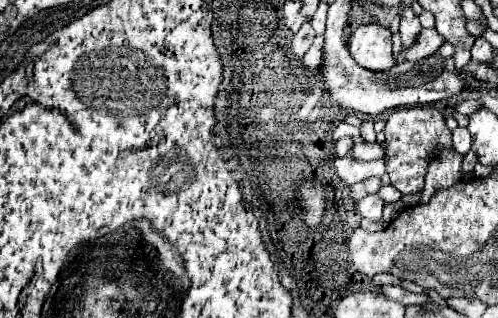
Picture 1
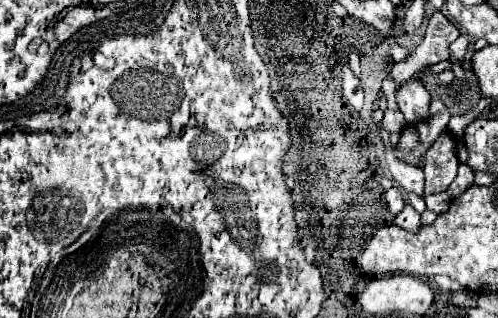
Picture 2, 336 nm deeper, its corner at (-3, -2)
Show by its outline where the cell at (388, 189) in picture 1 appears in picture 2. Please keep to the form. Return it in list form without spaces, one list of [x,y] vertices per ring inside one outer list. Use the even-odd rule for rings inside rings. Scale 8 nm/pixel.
[[[442,192],[425,196],[425,203],[427,209],[440,215],[448,210],[451,199],[446,192]]]

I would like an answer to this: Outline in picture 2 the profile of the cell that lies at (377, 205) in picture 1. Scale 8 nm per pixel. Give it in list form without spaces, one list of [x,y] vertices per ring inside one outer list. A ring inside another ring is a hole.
[[[392,187],[392,189],[386,191],[386,201],[388,201],[388,207],[390,207],[390,211],[394,215],[398,215],[404,209],[404,205],[406,205],[404,193],[400,189],[396,189],[396,187]]]

